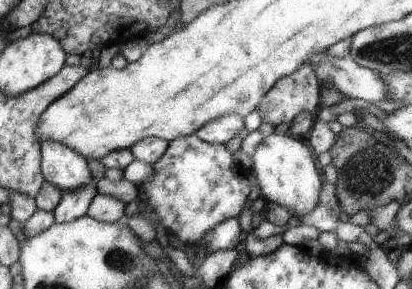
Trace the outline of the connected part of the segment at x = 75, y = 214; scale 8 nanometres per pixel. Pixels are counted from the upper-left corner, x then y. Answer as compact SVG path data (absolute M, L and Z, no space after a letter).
M95 181L77 191L67 191L61 204L55 210L56 222L70 223L82 216L89 215L91 205L99 193L98 182Z

